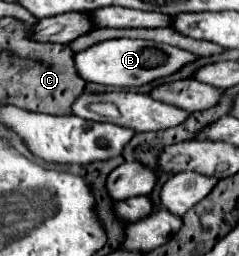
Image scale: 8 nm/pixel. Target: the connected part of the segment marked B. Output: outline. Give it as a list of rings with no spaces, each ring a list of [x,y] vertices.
[[[109,39],[79,53],[73,53],[75,69],[85,81],[115,85],[115,87],[133,87],[133,85],[151,83],[181,69],[185,63],[193,59],[197,59],[197,55],[189,51],[155,41],[143,41],[143,39]]]

